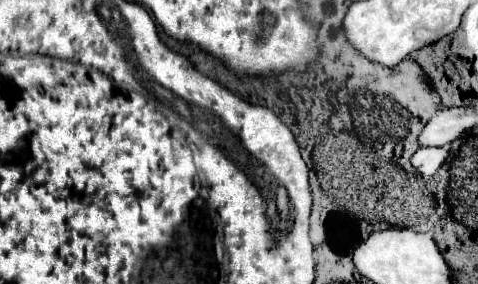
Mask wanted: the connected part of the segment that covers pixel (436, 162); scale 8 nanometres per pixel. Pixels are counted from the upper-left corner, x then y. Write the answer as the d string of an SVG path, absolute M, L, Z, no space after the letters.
M439 146L439 148L421 148L413 154L411 162L413 168L421 174L421 176L433 176L437 174L437 170L443 166L443 162L451 156L451 148L447 146Z

